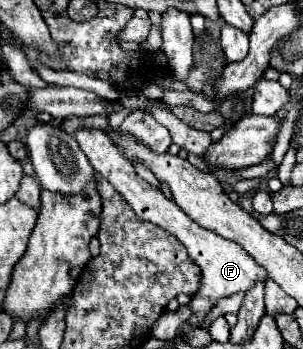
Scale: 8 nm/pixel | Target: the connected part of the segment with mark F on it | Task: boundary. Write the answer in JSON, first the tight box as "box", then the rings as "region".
{"box":[75,128,269,328],"region":[[[85,128],[77,130],[75,140],[79,142],[81,150],[89,158],[95,172],[99,176],[103,176],[105,180],[109,180],[119,194],[123,194],[123,198],[129,202],[129,206],[135,210],[135,214],[139,218],[145,218],[145,220],[161,226],[163,230],[173,234],[179,242],[183,242],[191,260],[201,268],[201,286],[191,296],[191,302],[189,302],[189,308],[191,308],[193,314],[187,322],[193,328],[199,328],[203,324],[203,320],[207,318],[207,314],[211,312],[211,308],[215,306],[215,302],[219,298],[231,296],[235,292],[247,292],[257,282],[267,282],[269,280],[267,270],[263,270],[263,266],[257,266],[255,258],[251,258],[251,254],[247,254],[247,250],[243,250],[243,246],[239,246],[237,242],[231,242],[231,240],[199,226],[173,200],[165,198],[159,188],[153,188],[145,180],[141,180],[135,174],[133,164],[127,162],[127,158],[123,158],[123,154],[119,154],[119,150],[113,146],[111,138],[103,130],[85,130]]]}

